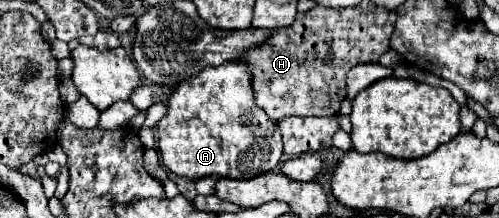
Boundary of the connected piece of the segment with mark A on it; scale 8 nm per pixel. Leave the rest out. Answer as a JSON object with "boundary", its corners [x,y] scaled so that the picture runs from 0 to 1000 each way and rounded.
{"boundary":[[[449,289],[441,307],[413,307],[393,353],[361,381],[337,445],[337,528],[317,564],[317,683],[333,775],[357,812],[397,830],[405,812],[433,821],[505,821],[537,794],[561,757],[565,628],[541,537],[509,472],[501,326],[485,289]]]}

